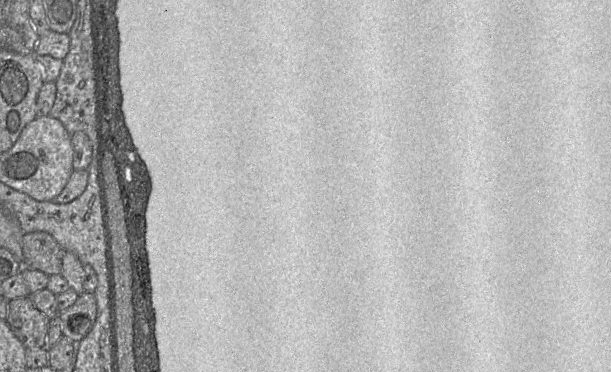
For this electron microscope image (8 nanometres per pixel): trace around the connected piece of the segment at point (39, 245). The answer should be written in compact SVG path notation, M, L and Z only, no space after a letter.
M33 231L22 238L22 264L47 275L61 274L65 250L55 238L44 231Z

